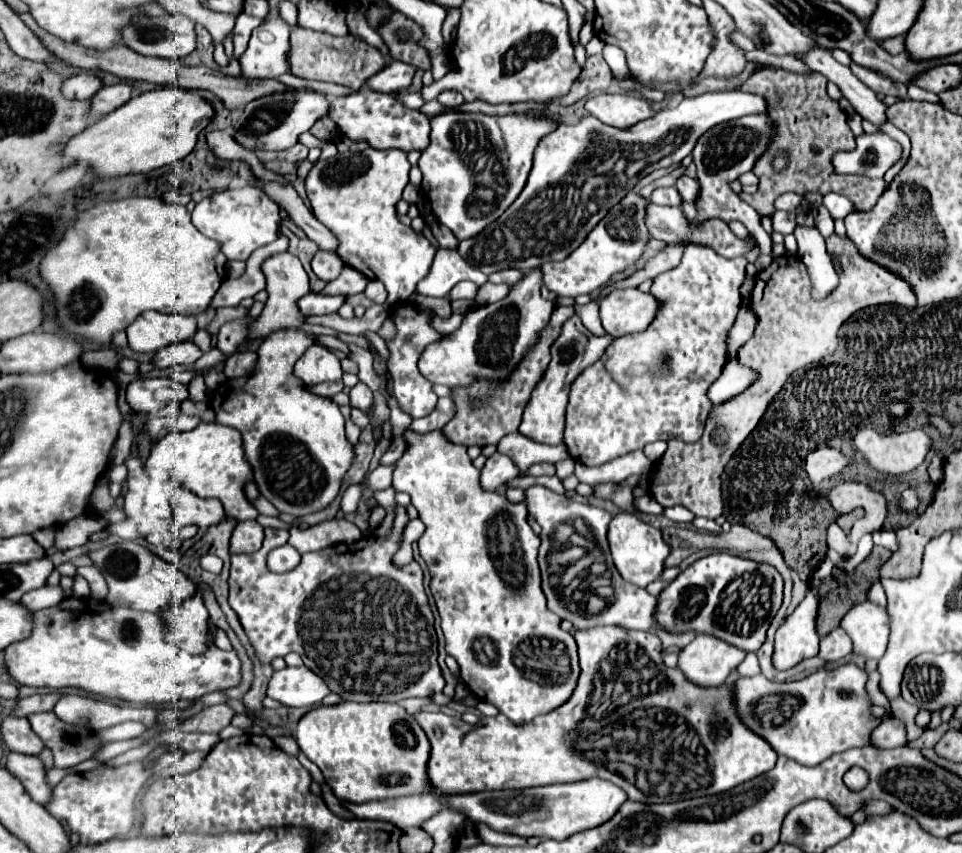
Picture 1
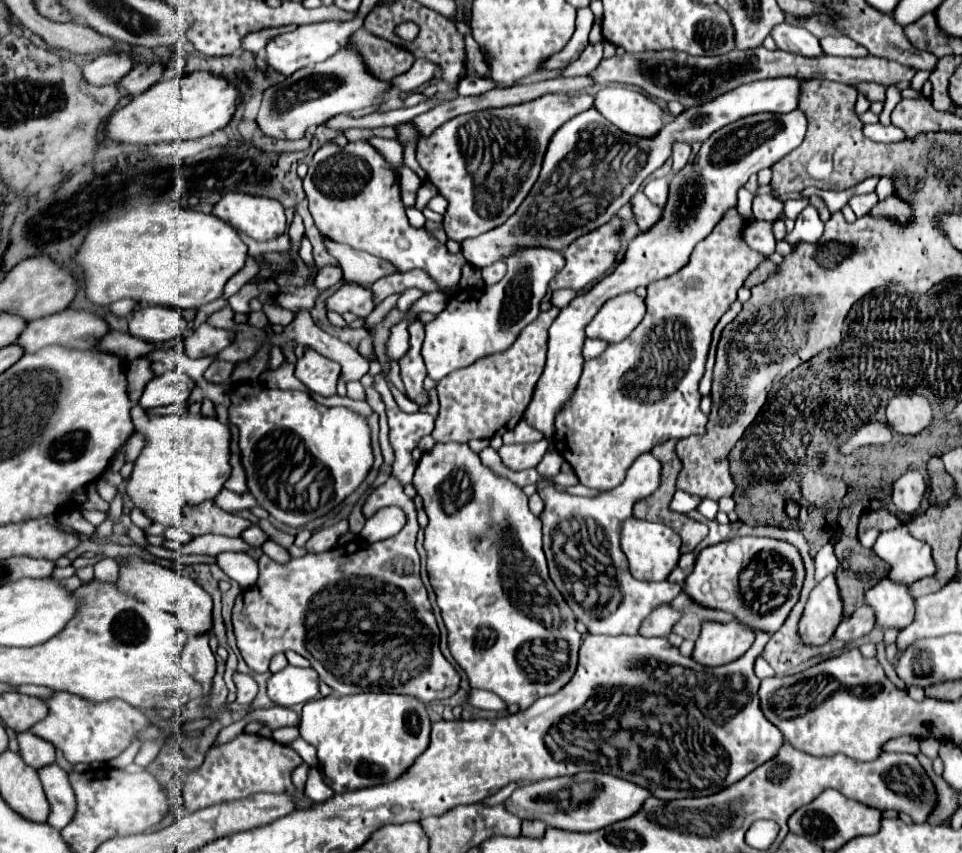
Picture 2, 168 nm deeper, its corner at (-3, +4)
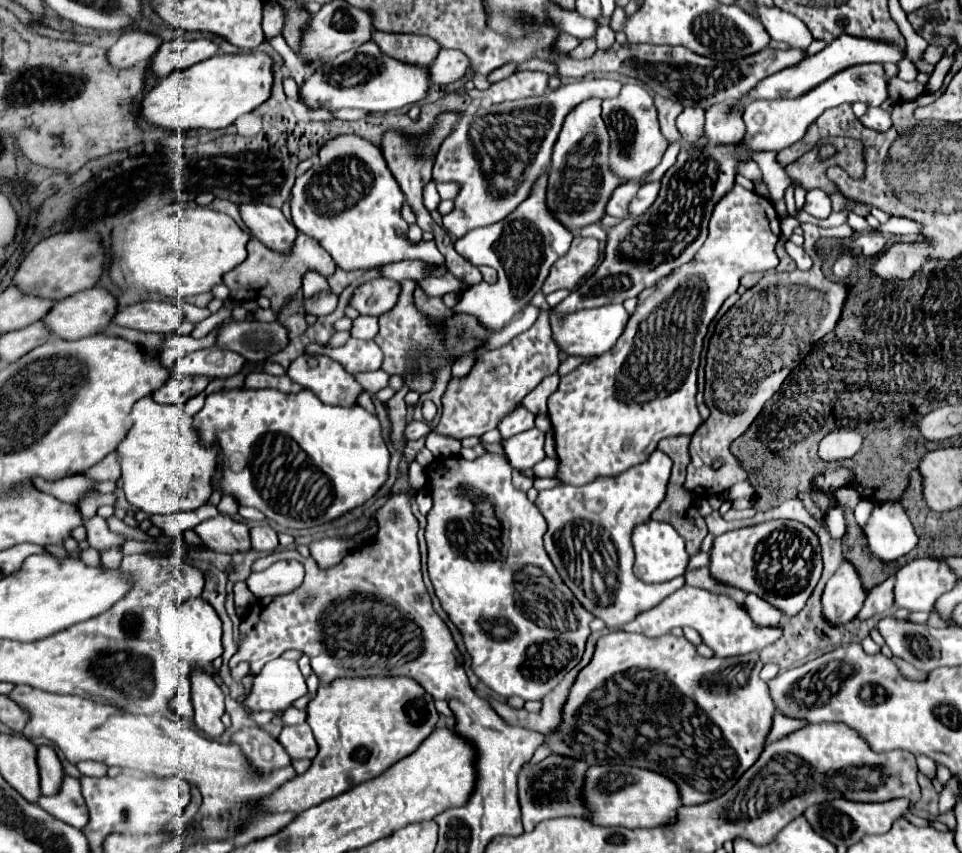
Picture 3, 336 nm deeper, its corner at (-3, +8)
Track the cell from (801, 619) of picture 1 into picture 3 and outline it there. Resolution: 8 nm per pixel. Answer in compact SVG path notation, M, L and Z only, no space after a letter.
M842 562L822 592L822 616L830 624L846 624L860 612L866 592L850 562Z

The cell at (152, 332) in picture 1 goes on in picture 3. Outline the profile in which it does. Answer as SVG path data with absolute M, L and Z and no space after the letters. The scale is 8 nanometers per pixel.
M138 302L114 316L118 326L156 332L156 334L175 333L182 325L184 314L172 302Z

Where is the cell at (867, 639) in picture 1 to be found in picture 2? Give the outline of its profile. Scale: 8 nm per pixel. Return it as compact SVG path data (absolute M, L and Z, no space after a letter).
M882 578L876 586L866 592L866 604L876 612L876 626L882 628L904 628L914 618L914 596L908 584L892 582Z

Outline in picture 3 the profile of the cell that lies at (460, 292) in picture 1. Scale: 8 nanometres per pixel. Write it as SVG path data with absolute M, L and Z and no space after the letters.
M340 134L336 138L326 140L318 150L318 162L296 178L290 204L294 226L300 232L316 238L320 246L324 246L324 250L330 252L336 266L344 270L370 270L380 264L400 260L422 260L430 266L444 266L444 256L436 248L434 240L420 240L416 244L408 240L408 222L400 216L404 194L396 184L396 178L392 178L382 150L360 136Z

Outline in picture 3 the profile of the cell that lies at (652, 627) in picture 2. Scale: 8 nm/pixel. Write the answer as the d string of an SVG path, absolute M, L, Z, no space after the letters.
M682 586L674 594L666 596L652 610L638 614L632 624L624 626L624 630L640 632L642 636L654 638L670 633L674 627L683 628L685 626L698 630L704 644L714 650L714 656L740 656L740 654L748 654L748 652L760 652L764 646L772 644L780 636L780 628L756 626L750 620L750 616L746 614L746 610L742 606L738 606L734 600L730 600L726 596L714 596L714 594L694 588L694 586Z

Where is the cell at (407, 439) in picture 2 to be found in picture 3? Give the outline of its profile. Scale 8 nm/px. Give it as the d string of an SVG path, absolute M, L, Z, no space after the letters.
M412 420L406 424L404 428L404 438L406 440L418 440L418 438L424 438L426 434L430 434L432 428L426 424L426 422L418 422L418 420Z

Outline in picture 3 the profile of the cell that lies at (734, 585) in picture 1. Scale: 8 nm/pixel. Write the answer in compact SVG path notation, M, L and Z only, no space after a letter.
M770 520L714 538L710 550L710 576L746 594L756 594L786 616L798 614L822 574L818 538L794 520Z

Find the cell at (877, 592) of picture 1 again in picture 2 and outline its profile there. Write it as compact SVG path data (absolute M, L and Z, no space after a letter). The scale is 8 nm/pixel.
M896 526L878 536L872 552L884 558L892 570L890 578L894 582L916 582L924 576L936 574L936 564L932 560L932 550L926 542L910 536L908 526Z

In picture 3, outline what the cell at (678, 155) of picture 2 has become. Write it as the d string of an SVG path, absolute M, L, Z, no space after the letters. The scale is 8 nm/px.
M654 96L654 104L656 104L658 114L660 114L662 134L668 138L668 142L678 142L682 138L682 134L676 128L676 118L682 112L682 104L668 102L666 98L660 98L660 96Z

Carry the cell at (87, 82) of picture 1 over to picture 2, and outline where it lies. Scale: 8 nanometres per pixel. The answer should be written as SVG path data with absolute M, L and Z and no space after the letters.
M112 52L112 54L102 54L94 58L90 64L86 64L84 78L92 82L94 86L104 86L104 84L118 84L134 66L134 56L126 52Z

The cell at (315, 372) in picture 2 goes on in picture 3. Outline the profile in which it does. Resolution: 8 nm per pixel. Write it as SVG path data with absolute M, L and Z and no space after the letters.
M302 354L286 372L294 382L312 390L326 404L350 406L362 392L352 374L326 354Z

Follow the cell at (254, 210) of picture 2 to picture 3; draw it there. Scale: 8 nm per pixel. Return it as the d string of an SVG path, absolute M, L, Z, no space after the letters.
M240 204L238 210L244 224L262 244L276 252L288 252L292 248L298 230L286 220L280 208L268 204Z

